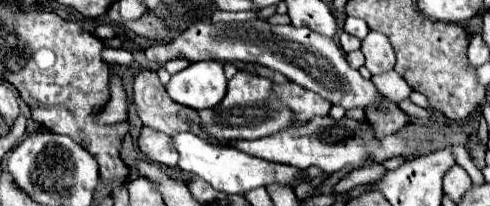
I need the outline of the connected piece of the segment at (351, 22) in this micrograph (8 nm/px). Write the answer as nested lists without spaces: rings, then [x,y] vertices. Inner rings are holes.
[[[347,17],[347,21],[345,21],[345,27],[343,27],[349,35],[355,35],[357,39],[365,39],[367,37],[367,33],[369,33],[369,27],[367,27],[367,23],[363,21],[363,19],[355,19],[355,17]]]

